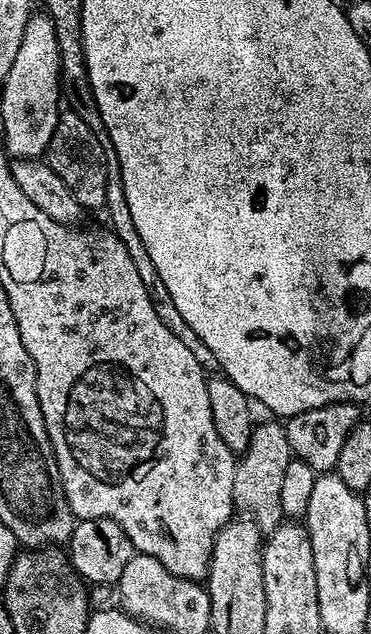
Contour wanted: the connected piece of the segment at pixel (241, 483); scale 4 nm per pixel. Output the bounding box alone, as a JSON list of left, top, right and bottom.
[232,418,294,534]

